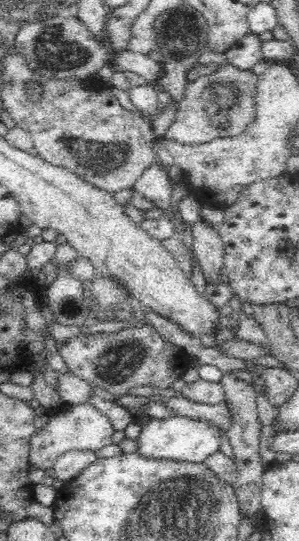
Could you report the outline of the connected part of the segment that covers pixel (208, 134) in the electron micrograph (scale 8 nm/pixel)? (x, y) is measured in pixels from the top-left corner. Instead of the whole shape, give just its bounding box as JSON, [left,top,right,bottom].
[164,64,258,145]

